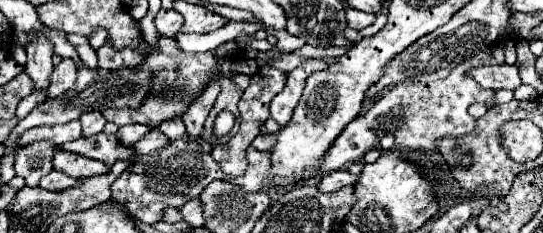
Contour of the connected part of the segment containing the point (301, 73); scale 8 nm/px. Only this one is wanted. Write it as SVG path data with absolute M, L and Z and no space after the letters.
M304 59L300 67L296 67L290 75L288 75L288 81L286 81L286 87L282 93L278 93L278 97L274 97L272 105L270 105L270 113L272 113L272 119L278 121L278 125L286 125L286 121L290 121L296 105L298 105L298 99L302 95L302 89L304 89L304 81L316 73L316 71L324 71L328 67L328 63L324 61L316 61L316 59Z

